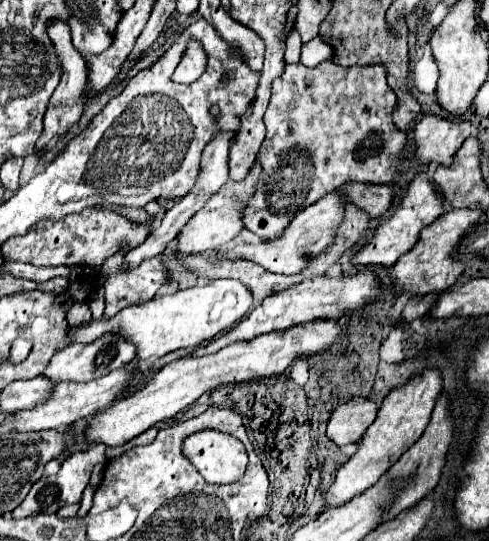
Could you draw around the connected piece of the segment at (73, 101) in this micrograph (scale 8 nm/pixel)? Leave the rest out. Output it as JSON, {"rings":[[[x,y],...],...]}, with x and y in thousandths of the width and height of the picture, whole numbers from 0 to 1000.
{"rings":[[[125,44],[125,48],[100,48],[96,59],[104,63],[104,74],[112,78],[112,92],[129,115],[129,144],[117,159],[117,166],[108,170],[104,185],[100,185],[100,196],[96,196],[96,207],[92,207],[92,237],[88,237],[88,255],[80,259],[80,270],[76,270],[76,281],[92,270],[104,270],[117,255],[133,251],[137,240],[145,240],[145,233],[166,218],[170,211],[170,200],[174,200],[174,181],[170,181],[170,170],[174,170],[174,159],[178,159],[178,122],[174,122],[174,111],[157,100],[157,92],[145,85],[145,67],[141,67],[141,55],[137,55],[137,44]]]}

